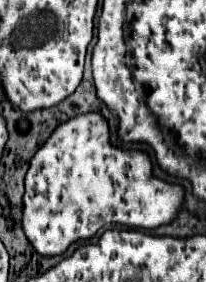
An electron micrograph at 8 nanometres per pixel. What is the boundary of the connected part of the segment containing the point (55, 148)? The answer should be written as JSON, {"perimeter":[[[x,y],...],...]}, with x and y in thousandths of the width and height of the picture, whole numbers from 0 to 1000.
{"perimeter":[[[432,394],[286,436],[141,571],[102,798],[189,904],[267,911],[316,897],[345,862],[451,840],[529,791],[655,812],[811,798],[859,777],[888,699],[879,656],[830,656],[743,621],[723,543],[558,521],[519,422]]]}

